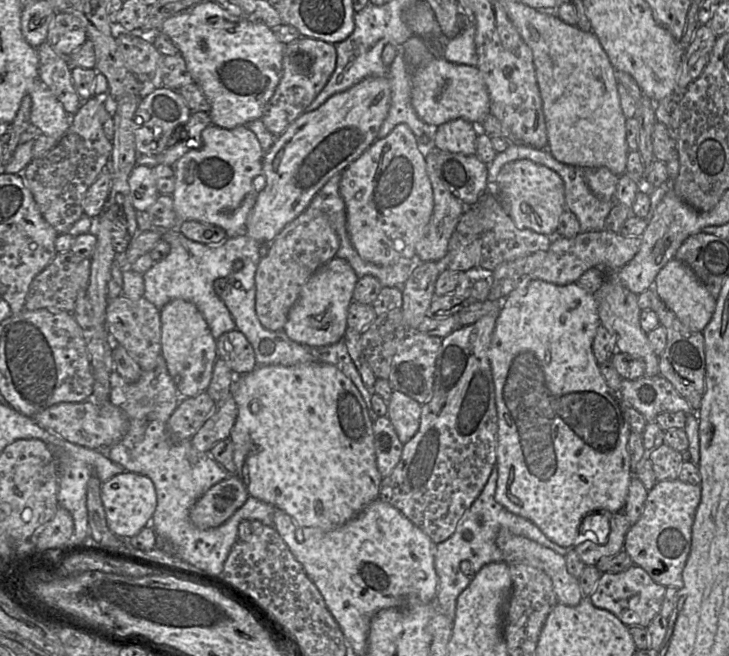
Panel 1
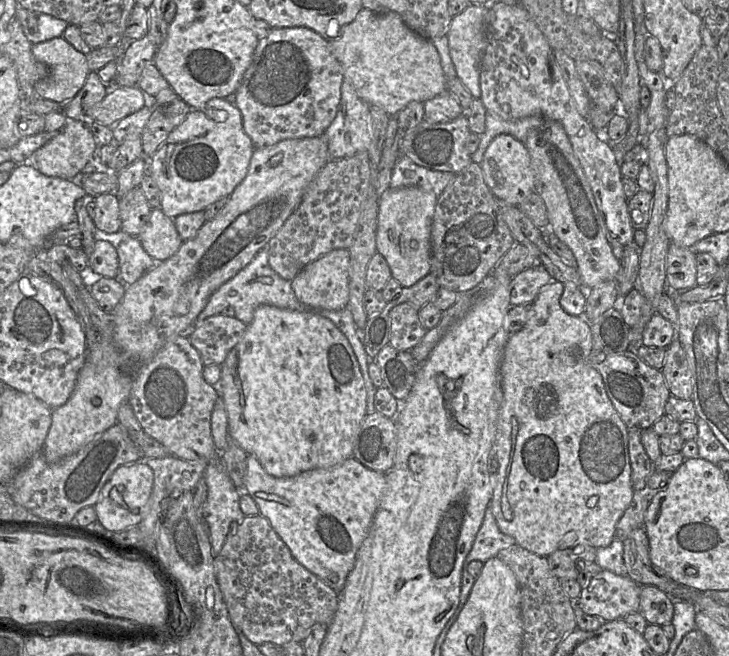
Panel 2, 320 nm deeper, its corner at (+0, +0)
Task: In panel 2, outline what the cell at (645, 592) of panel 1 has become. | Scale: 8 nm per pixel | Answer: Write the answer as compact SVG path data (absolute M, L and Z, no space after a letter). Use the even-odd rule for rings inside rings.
M600 570L586 588L581 589L579 598L574 601L583 612L596 616L602 621L624 619L629 613L640 610L641 586L628 576L620 576L609 570Z

